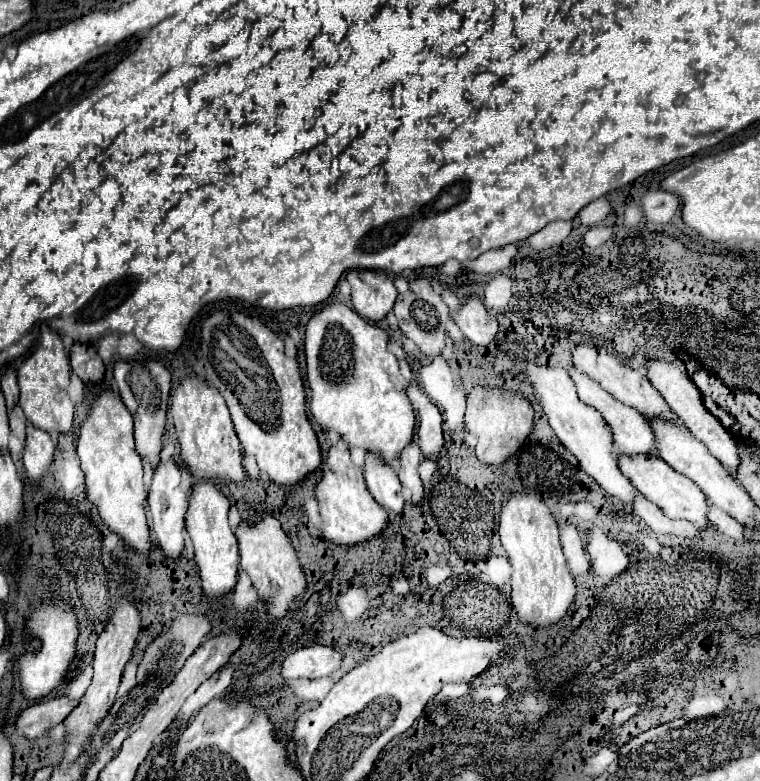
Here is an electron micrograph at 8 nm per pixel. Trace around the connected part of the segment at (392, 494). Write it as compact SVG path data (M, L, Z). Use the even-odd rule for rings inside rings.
M366 454L366 486L372 492L374 500L388 512L402 514L404 496L400 480L388 464L384 464L376 454Z

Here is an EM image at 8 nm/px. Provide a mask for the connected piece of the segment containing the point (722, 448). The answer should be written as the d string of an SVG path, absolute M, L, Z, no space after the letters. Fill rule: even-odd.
M650 360L648 362L648 380L652 382L652 386L664 396L664 400L668 402L668 406L682 418L682 422L686 424L686 428L704 442L706 448L718 448L718 450L708 450L712 456L716 456L720 460L720 464L728 470L730 476L736 476L738 466L740 466L740 456L736 452L736 440L730 434L730 430L726 430L722 426L722 422L712 416L708 412L708 408L704 406L702 394L698 390L698 386L692 382L692 378L688 376L686 368L682 368L680 364L670 364L664 360Z

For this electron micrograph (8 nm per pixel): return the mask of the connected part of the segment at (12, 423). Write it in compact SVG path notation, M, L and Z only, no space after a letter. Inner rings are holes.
M16 406L14 410L10 410L8 419L11 432L24 444L26 440L26 417L22 412L22 408Z

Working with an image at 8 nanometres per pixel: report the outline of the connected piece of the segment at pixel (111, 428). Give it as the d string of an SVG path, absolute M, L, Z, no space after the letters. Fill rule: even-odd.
M110 390L102 392L78 436L78 456L86 476L86 496L96 506L100 520L114 532L138 558L148 560L152 550L150 526L146 518L146 490L142 482L142 460L134 448L132 416L122 400Z

